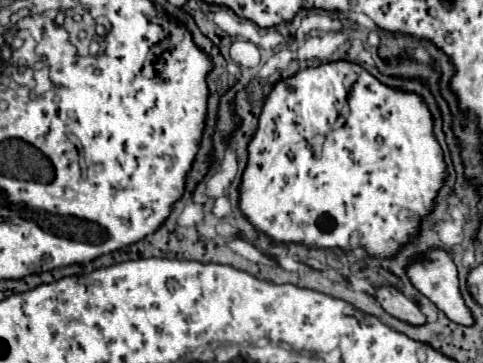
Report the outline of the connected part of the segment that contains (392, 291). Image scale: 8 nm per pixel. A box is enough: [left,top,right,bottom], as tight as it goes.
[378,288,426,326]

